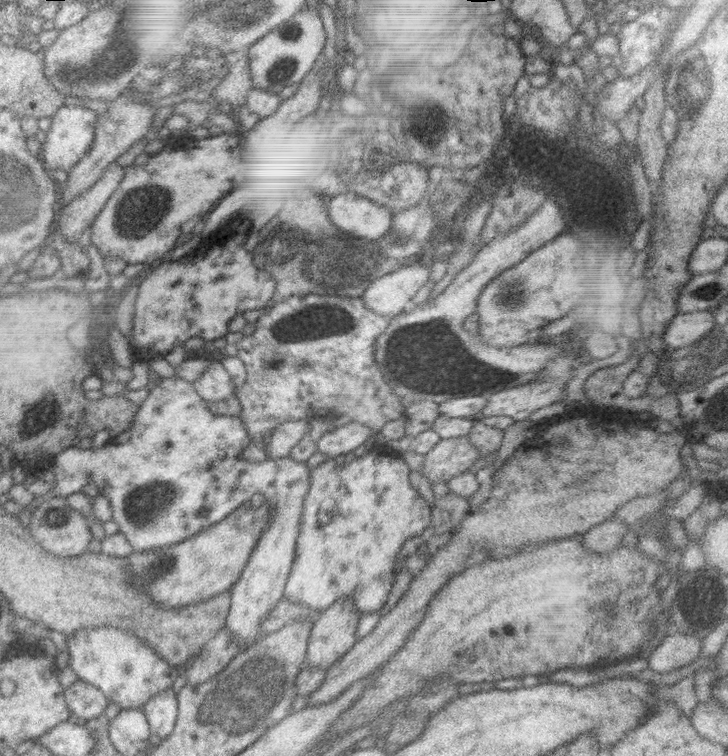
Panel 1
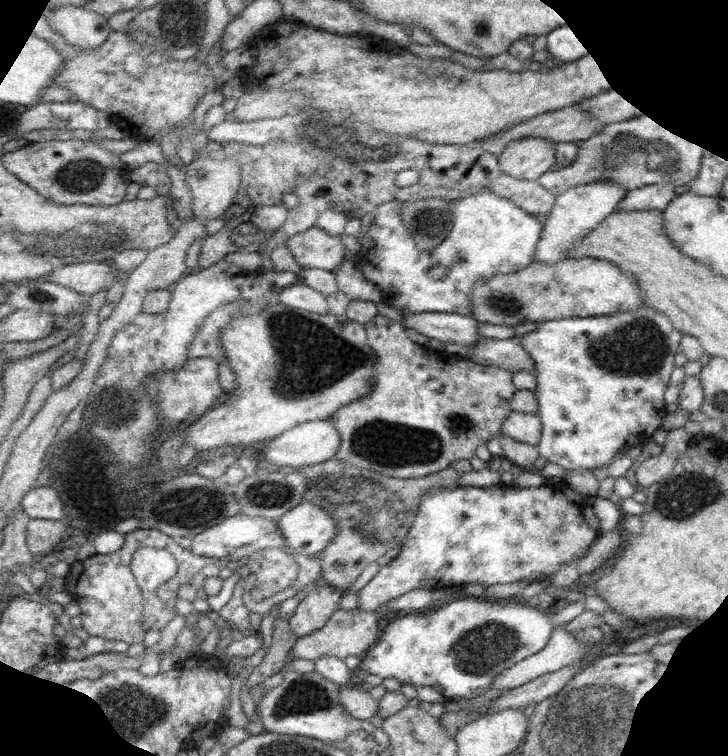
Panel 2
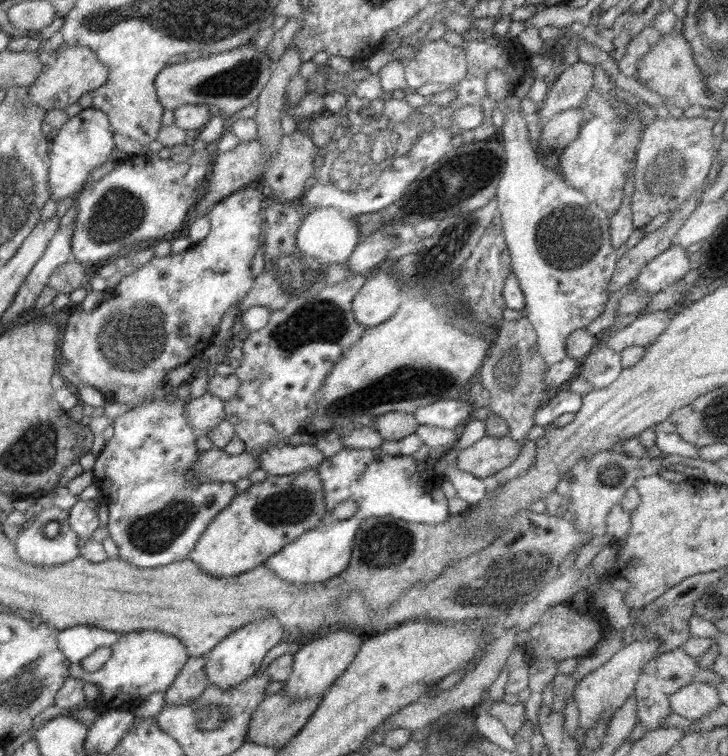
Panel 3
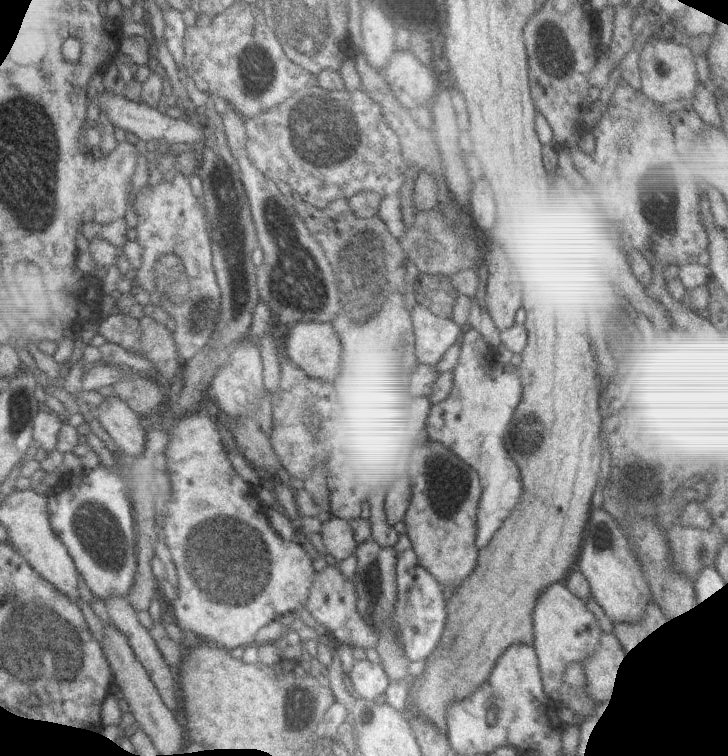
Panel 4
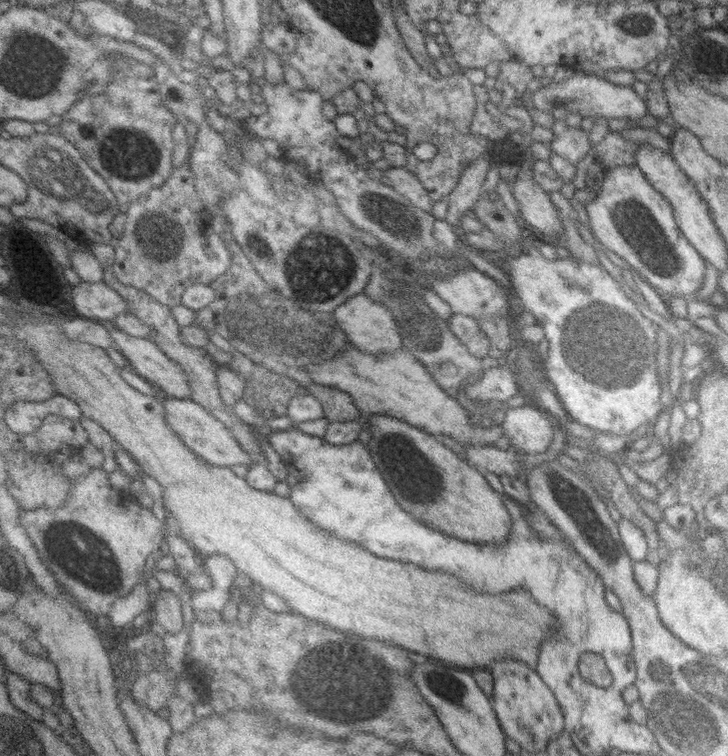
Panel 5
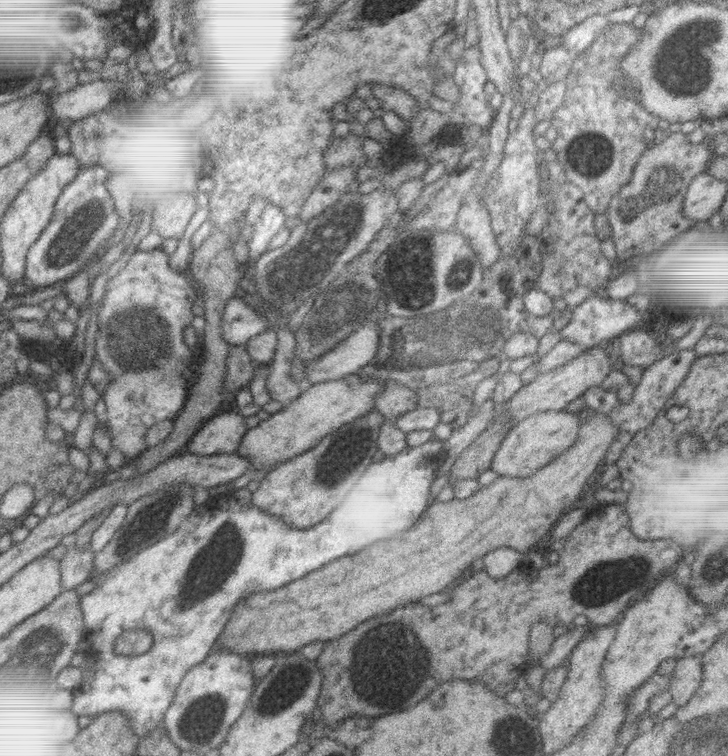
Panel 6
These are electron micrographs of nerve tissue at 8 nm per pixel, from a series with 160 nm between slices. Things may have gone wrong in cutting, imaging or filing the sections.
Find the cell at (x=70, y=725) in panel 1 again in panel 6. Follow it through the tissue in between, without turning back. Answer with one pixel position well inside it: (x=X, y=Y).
(x=184, y=586)

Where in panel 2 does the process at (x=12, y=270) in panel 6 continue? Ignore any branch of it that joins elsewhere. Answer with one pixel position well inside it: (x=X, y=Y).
(x=489, y=738)

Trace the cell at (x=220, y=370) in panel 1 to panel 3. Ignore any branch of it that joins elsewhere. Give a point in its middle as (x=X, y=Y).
(x=205, y=412)

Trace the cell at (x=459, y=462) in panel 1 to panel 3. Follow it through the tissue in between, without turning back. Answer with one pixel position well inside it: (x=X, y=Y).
(x=490, y=454)

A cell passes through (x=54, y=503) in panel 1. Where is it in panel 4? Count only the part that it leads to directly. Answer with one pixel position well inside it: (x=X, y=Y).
(x=385, y=737)

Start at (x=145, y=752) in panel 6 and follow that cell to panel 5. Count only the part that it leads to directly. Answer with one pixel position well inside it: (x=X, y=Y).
(x=563, y=754)

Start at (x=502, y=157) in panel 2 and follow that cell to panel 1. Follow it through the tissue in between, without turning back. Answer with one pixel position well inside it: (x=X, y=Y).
(x=335, y=632)

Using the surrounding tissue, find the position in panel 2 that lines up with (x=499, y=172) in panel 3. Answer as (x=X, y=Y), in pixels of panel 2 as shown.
(x=149, y=498)

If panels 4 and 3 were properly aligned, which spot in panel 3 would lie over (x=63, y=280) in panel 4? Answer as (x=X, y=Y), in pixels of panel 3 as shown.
(x=329, y=64)

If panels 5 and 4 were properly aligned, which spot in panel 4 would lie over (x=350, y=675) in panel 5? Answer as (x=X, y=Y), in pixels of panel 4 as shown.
(x=628, y=485)

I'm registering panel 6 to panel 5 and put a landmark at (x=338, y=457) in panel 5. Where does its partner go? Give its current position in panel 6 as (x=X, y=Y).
(x=400, y=461)

